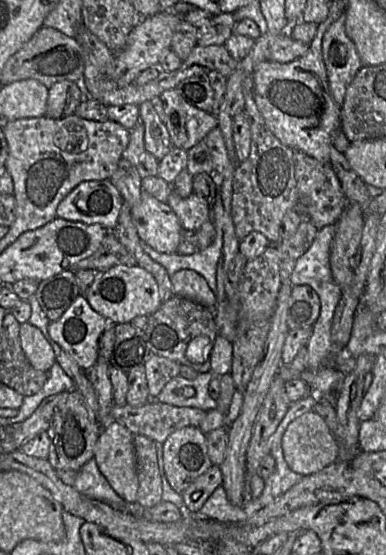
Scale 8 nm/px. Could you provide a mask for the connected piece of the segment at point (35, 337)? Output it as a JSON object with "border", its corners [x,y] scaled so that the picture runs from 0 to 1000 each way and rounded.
{"border":[[[67,580],[52,587],[52,616],[85,663],[124,668],[145,654],[140,632],[104,593]]]}

